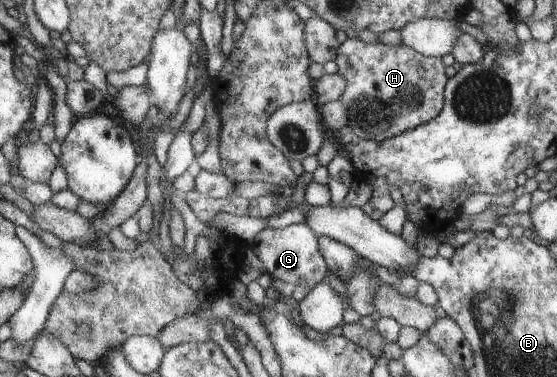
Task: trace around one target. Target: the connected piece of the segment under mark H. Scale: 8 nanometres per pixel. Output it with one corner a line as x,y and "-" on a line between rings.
359,37
345,40
338,48
335,59
338,64
337,74
346,78
346,90
339,100
346,106
350,131
360,138
381,142
426,124
438,116
444,106
444,92
448,77
445,66
439,57
426,57
412,48
387,46
383,43
362,42

